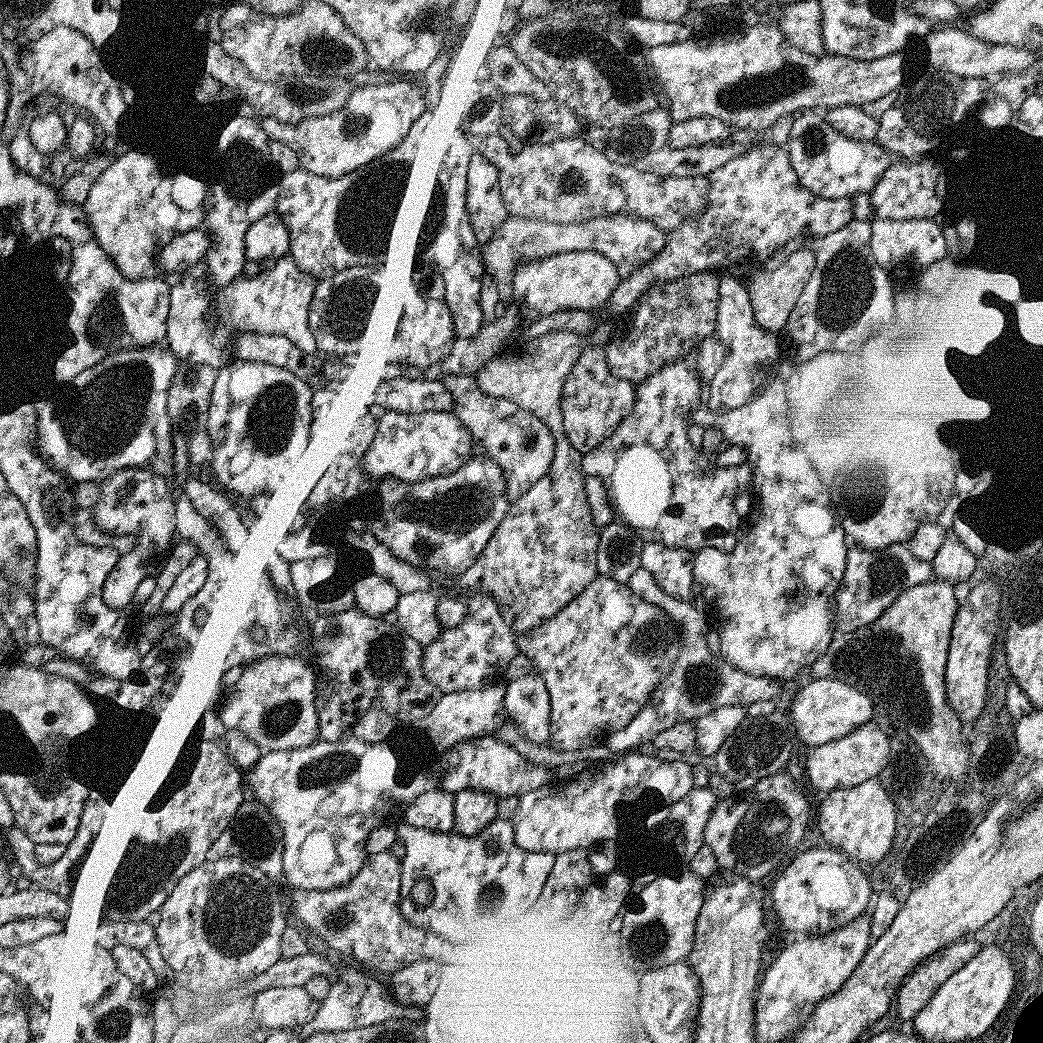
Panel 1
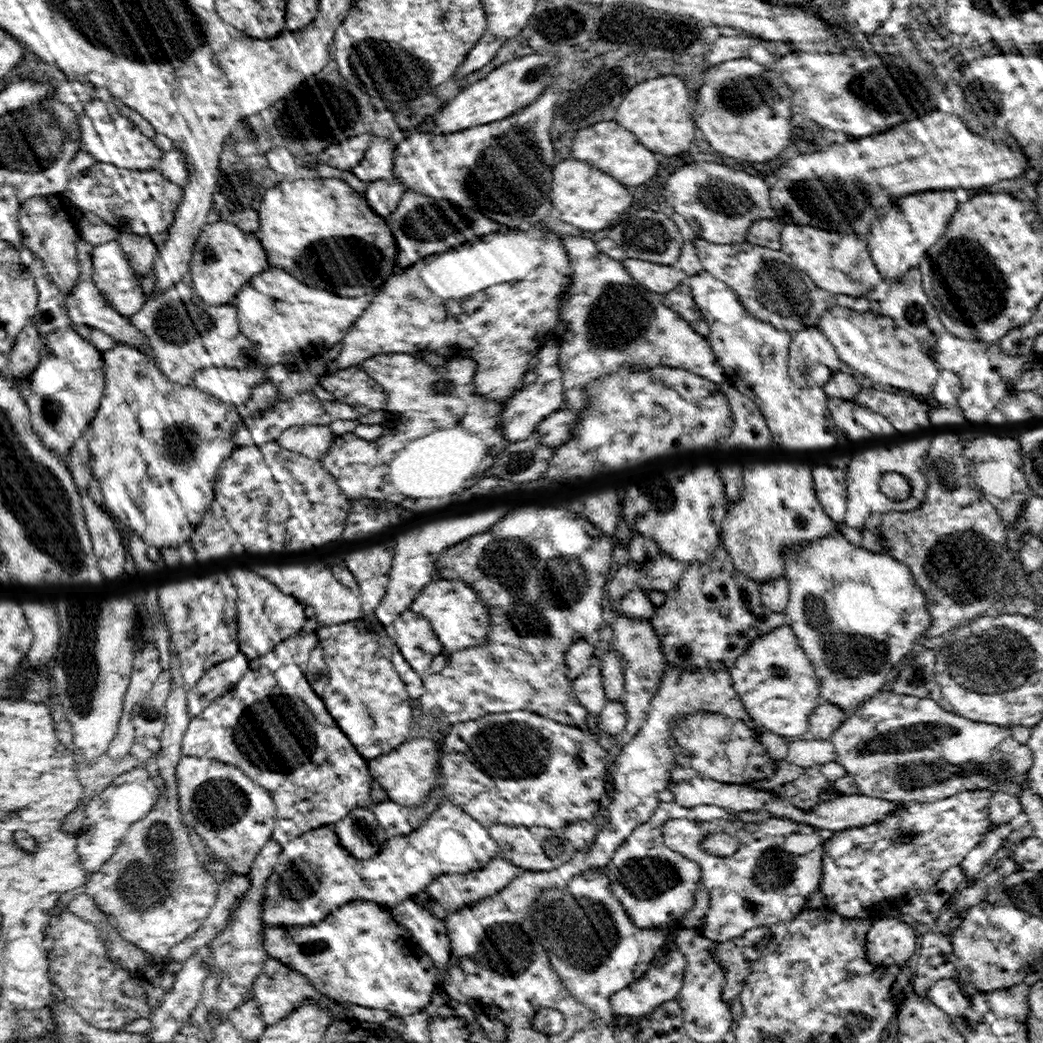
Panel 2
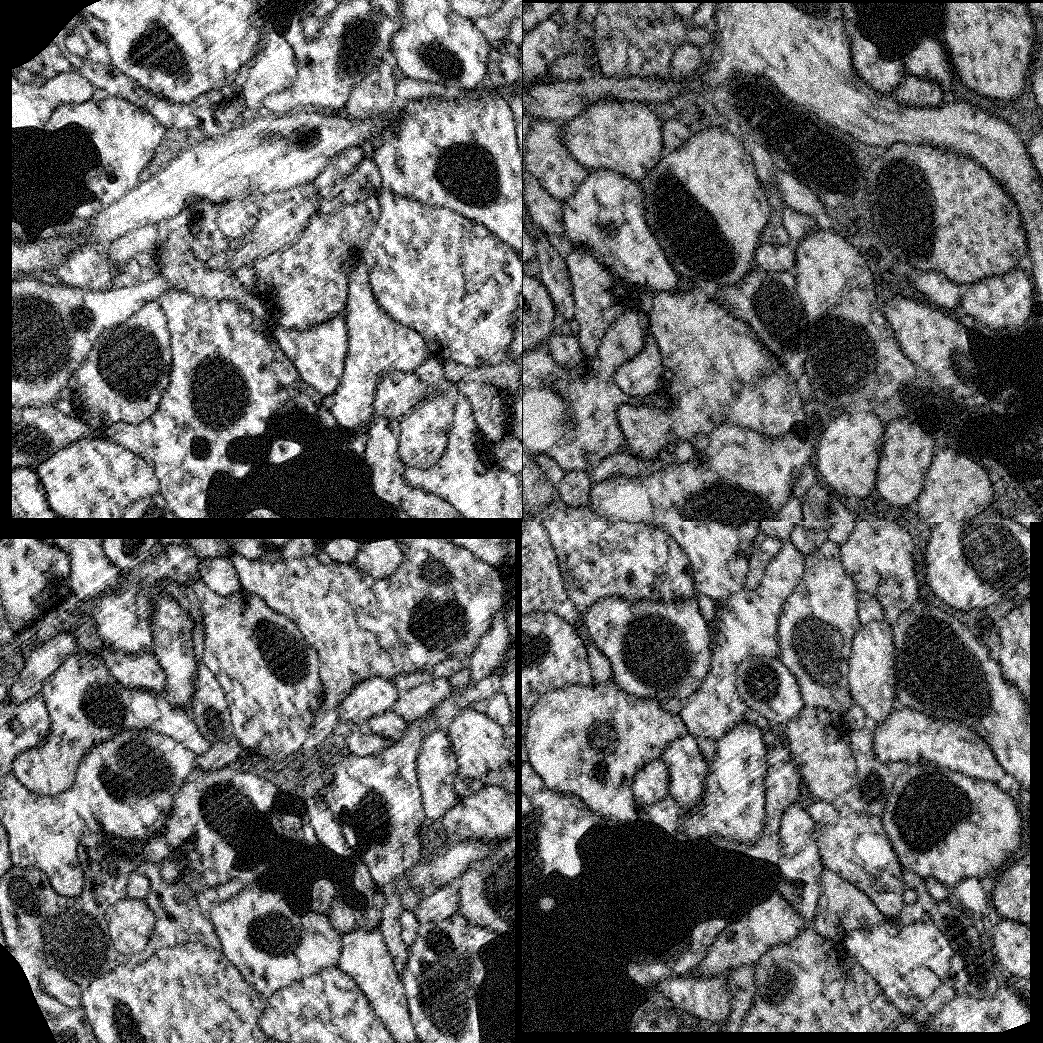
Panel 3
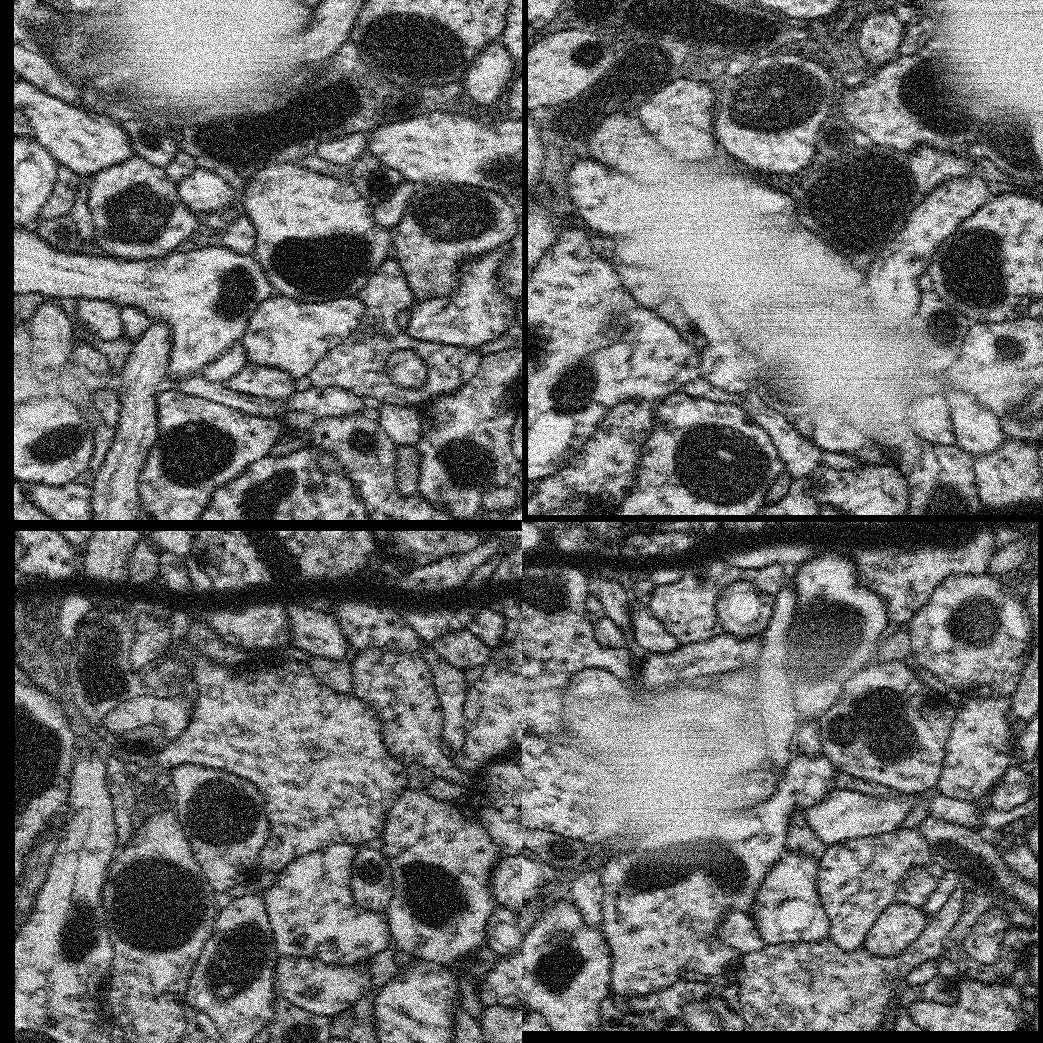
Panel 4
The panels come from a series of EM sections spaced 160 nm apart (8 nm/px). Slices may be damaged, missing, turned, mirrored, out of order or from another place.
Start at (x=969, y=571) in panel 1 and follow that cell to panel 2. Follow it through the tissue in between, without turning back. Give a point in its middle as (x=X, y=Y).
(x=378, y=165)

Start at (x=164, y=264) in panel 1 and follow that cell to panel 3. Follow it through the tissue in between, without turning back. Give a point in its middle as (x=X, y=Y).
(x=42, y=663)

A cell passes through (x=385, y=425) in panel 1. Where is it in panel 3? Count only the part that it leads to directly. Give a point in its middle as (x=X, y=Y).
(x=379, y=556)

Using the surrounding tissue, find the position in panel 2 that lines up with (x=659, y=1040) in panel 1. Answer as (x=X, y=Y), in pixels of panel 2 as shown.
(x=941, y=215)

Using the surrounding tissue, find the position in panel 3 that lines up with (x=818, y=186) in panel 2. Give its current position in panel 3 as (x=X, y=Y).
(x=941, y=646)

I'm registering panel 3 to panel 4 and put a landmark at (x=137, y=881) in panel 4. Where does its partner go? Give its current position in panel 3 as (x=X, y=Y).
(x=36, y=312)

